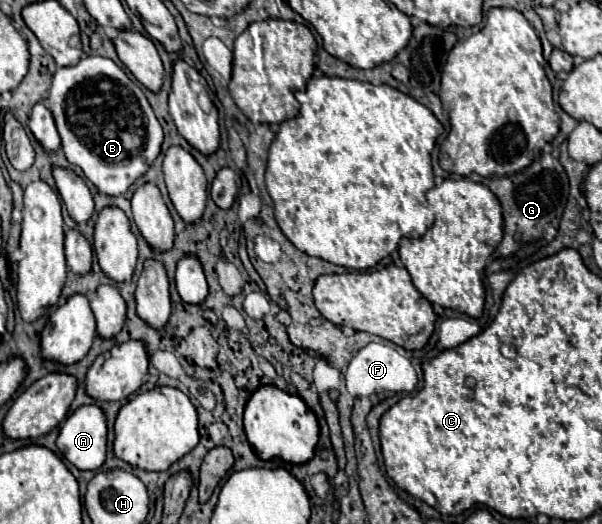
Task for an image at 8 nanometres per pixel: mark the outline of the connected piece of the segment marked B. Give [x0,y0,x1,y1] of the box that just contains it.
[44,55,164,193]

